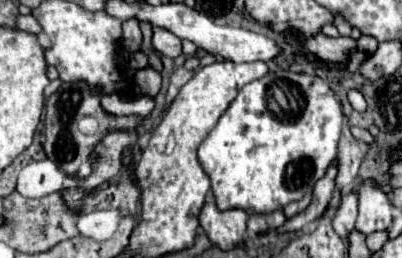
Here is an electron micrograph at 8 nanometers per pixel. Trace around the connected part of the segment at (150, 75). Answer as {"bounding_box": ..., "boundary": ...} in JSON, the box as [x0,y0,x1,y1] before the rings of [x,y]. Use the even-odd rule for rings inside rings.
{"bounding_box":[134,66,161,96],"boundary":[[[151,66],[138,70],[134,80],[142,93],[147,96],[157,96],[157,92],[161,88],[161,74],[157,70],[153,70]]]}

